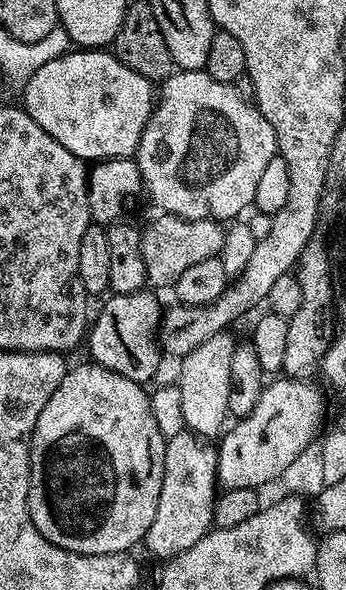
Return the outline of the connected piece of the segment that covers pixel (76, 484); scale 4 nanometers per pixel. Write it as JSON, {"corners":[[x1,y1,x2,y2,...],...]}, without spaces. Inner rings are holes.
{"corners":[[84,361,80,367,72,366,67,375,57,385,53,397,45,401,45,409,41,409,41,417,37,417,37,425,31,434,31,480,27,490,27,508,33,525,46,539,53,541,66,551,82,555,104,555,105,553,130,552,144,542,149,525,153,525,153,513,157,513,157,497,161,497,161,481,165,473,165,449,167,440,164,439,157,421,153,417,151,397,148,388,137,381,129,381,129,377,121,377,121,373,113,373,113,369,105,369,101,365]]}

